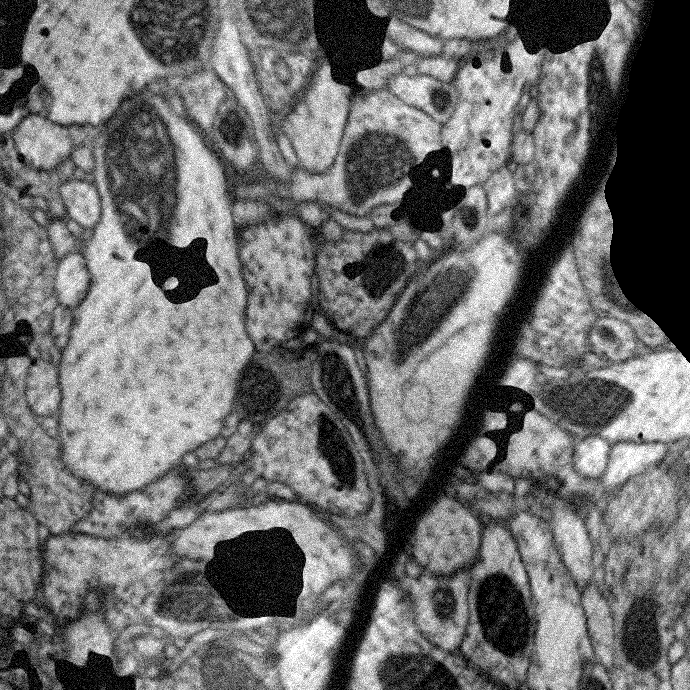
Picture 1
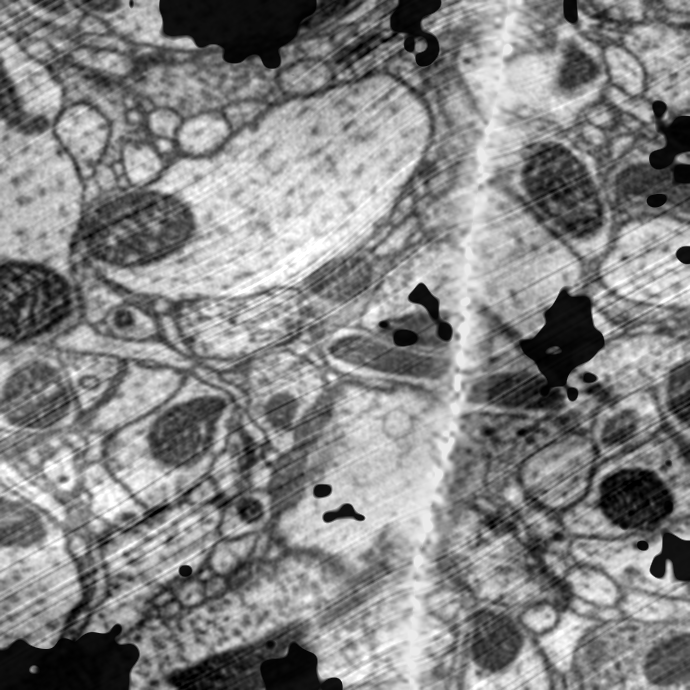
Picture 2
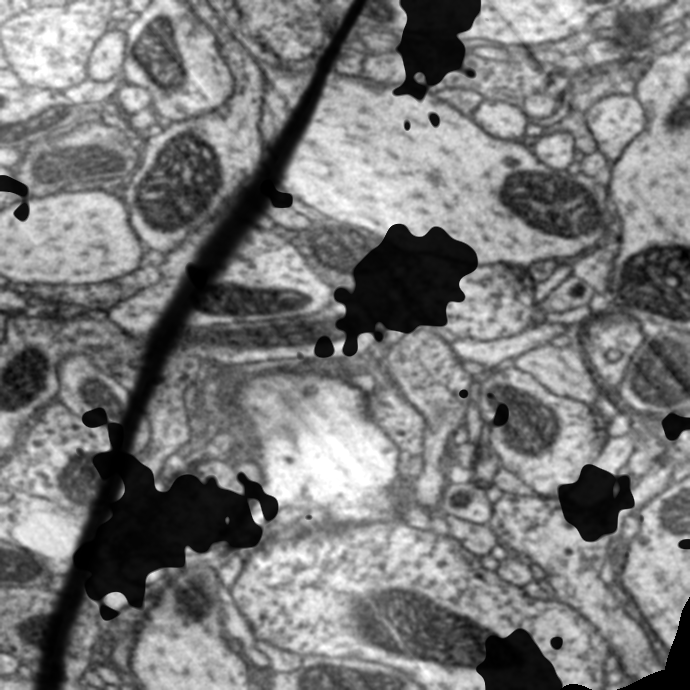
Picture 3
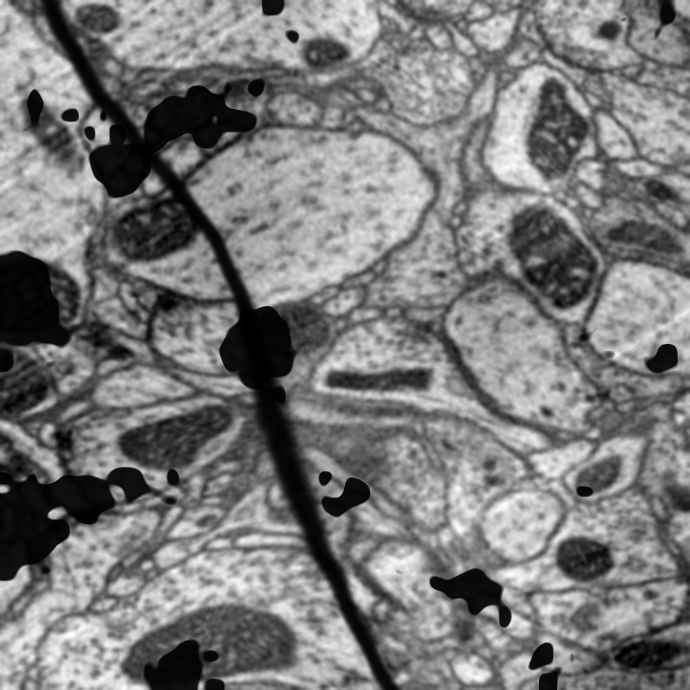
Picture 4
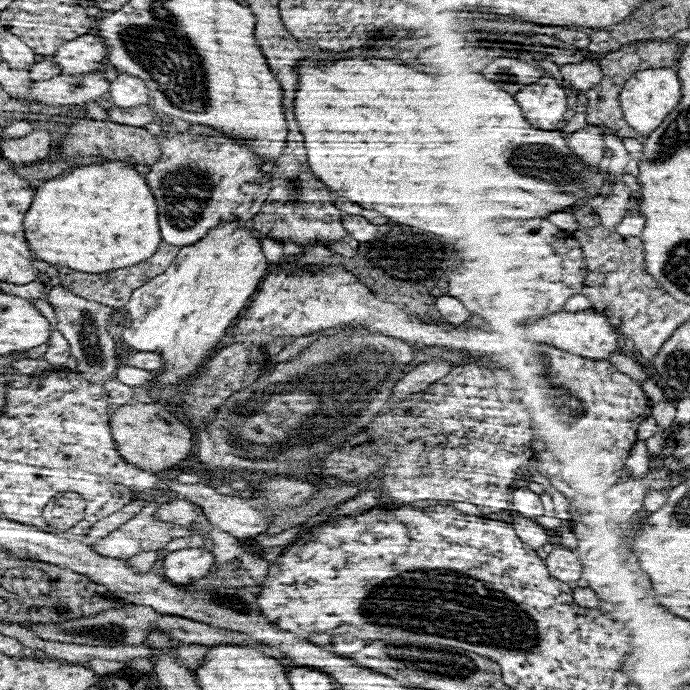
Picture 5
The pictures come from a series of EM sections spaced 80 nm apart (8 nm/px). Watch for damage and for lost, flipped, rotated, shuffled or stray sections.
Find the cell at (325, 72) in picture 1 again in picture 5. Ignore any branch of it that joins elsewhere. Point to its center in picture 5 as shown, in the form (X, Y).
(588, 334)

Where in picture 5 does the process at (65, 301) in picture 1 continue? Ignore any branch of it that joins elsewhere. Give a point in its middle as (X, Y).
(543, 103)

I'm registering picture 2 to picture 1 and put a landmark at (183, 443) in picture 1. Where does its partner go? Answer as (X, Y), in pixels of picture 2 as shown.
(390, 186)

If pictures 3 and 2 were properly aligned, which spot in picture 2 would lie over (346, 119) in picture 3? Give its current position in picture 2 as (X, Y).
(343, 131)

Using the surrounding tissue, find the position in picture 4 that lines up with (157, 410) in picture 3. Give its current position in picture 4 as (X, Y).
(473, 495)

